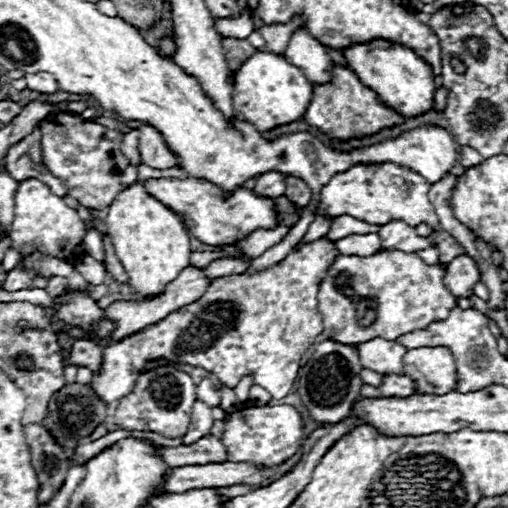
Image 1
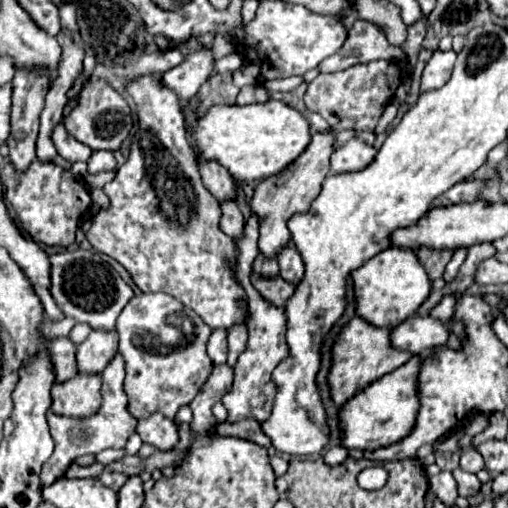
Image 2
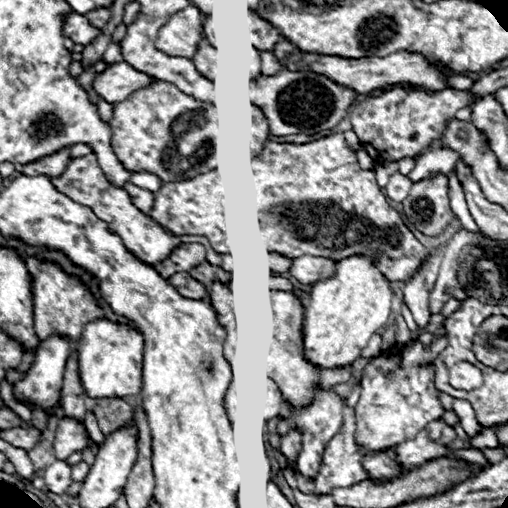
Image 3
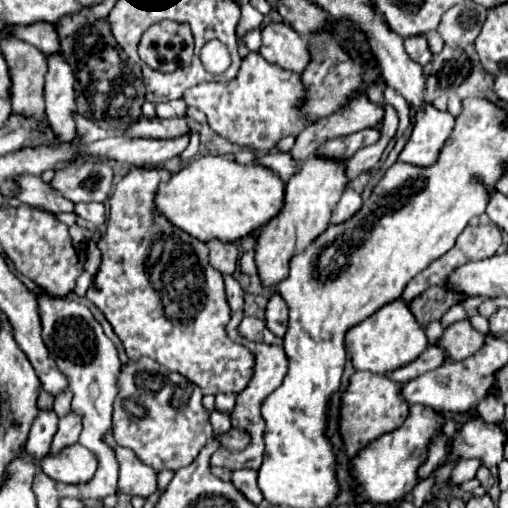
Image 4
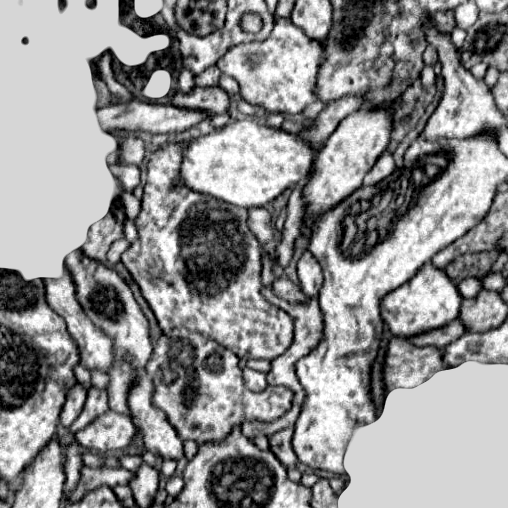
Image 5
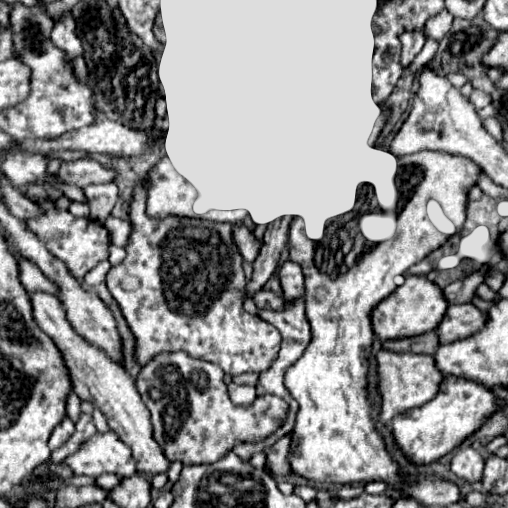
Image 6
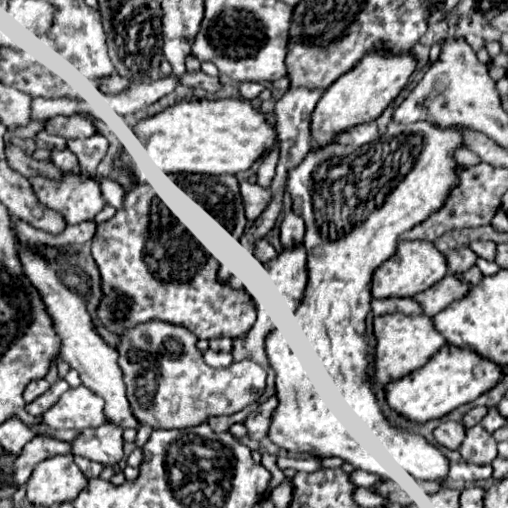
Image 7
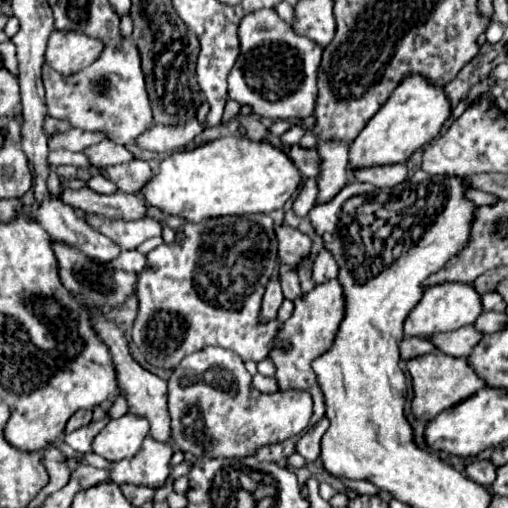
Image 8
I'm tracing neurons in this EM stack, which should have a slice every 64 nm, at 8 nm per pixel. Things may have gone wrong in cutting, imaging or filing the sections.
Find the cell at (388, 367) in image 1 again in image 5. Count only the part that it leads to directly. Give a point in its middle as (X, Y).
(98, 398)

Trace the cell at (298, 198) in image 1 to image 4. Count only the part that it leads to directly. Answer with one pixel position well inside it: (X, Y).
(254, 329)

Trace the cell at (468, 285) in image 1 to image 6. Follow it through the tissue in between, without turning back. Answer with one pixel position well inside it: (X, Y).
(94, 377)

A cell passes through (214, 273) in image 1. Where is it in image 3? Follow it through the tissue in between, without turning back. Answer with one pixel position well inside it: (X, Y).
(277, 262)

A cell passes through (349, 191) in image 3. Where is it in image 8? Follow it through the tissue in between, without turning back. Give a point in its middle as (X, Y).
(206, 289)

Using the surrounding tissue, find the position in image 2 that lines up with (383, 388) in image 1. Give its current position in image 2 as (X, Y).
(70, 335)

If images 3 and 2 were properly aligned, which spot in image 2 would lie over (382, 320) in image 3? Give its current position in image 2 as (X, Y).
(225, 104)

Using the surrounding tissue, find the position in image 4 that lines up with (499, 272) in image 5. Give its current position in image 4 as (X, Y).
(466, 306)

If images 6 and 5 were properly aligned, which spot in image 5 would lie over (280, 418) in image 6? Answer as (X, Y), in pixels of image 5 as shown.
(293, 405)

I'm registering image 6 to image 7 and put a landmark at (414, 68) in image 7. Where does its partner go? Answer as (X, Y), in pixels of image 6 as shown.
(398, 109)

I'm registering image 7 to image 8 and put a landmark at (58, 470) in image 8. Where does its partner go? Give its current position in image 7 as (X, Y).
(14, 442)

